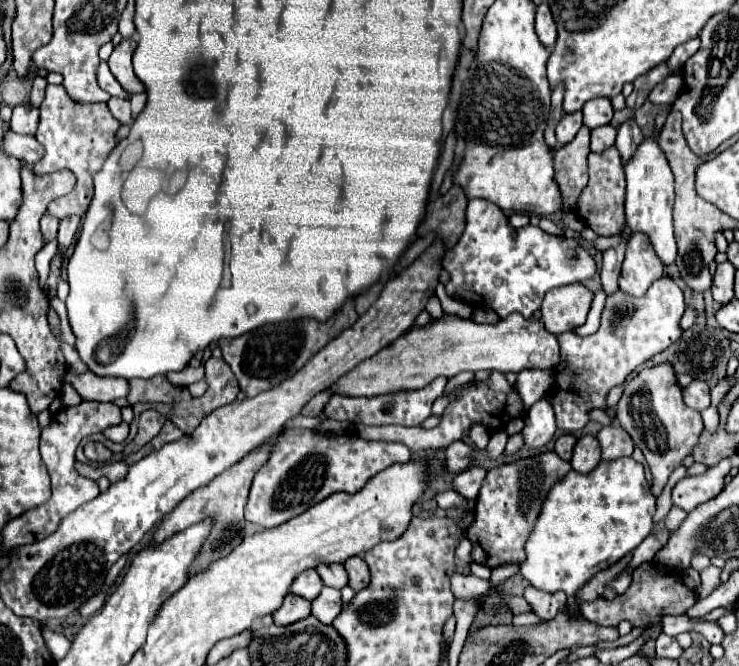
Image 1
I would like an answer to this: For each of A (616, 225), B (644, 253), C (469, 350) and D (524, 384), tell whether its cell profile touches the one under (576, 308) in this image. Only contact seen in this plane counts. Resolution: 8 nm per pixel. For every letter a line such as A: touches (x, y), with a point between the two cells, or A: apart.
A: apart
B: apart
C: touches (547, 329)
D: apart

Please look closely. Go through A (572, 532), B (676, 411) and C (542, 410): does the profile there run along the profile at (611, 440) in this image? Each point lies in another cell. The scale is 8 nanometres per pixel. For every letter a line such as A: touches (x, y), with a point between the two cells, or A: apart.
A: touches (616, 458)
B: touches (628, 433)
C: apart

